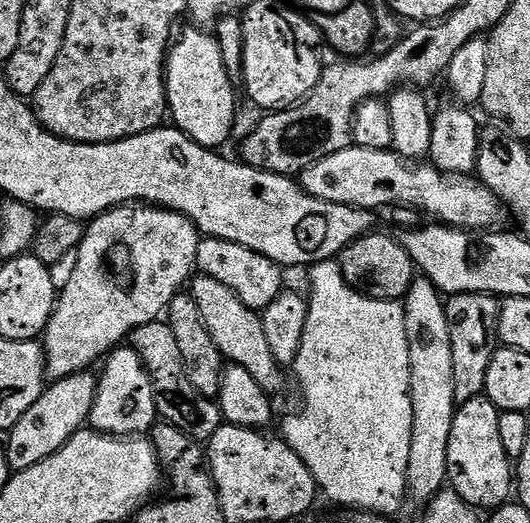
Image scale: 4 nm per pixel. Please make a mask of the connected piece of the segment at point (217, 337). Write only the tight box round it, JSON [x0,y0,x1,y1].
[190,275,285,395]

